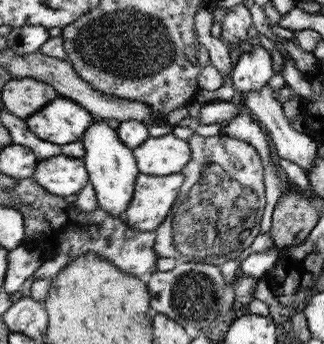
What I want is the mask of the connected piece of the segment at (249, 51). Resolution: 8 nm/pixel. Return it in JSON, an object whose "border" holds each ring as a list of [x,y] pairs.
{"border":[[[246,44],[243,53],[234,60],[231,75],[232,86],[239,95],[245,96],[249,91],[257,91],[269,83],[273,74],[271,53],[262,45]]]}

